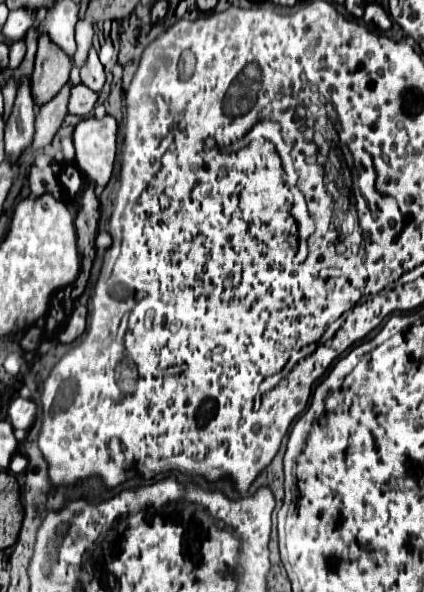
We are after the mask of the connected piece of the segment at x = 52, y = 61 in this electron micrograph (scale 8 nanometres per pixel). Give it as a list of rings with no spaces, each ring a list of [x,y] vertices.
[[[39,38],[39,48],[35,56],[35,72],[31,76],[31,92],[35,102],[41,106],[49,102],[69,80],[71,58],[51,42],[51,38]]]

